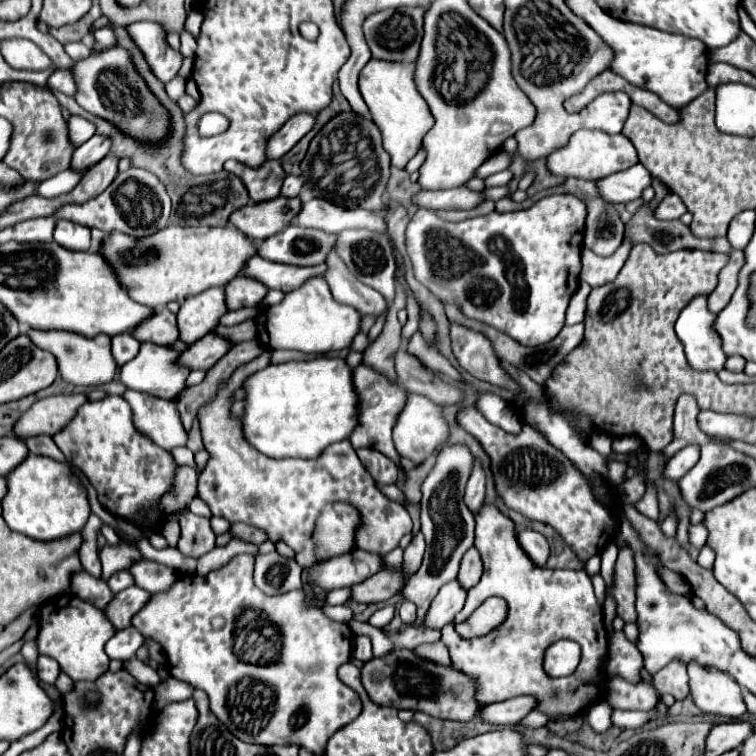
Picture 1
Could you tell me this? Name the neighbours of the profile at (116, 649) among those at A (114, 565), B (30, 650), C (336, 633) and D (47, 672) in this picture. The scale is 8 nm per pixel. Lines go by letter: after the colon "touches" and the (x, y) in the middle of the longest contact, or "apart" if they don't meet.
A: apart
B: apart
C: touches (138, 630)
D: apart

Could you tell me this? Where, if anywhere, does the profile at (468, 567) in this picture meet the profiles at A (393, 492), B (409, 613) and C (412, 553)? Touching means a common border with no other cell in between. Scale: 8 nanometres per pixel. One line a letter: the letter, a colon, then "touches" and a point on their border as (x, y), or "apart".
A: apart
B: apart
C: apart

